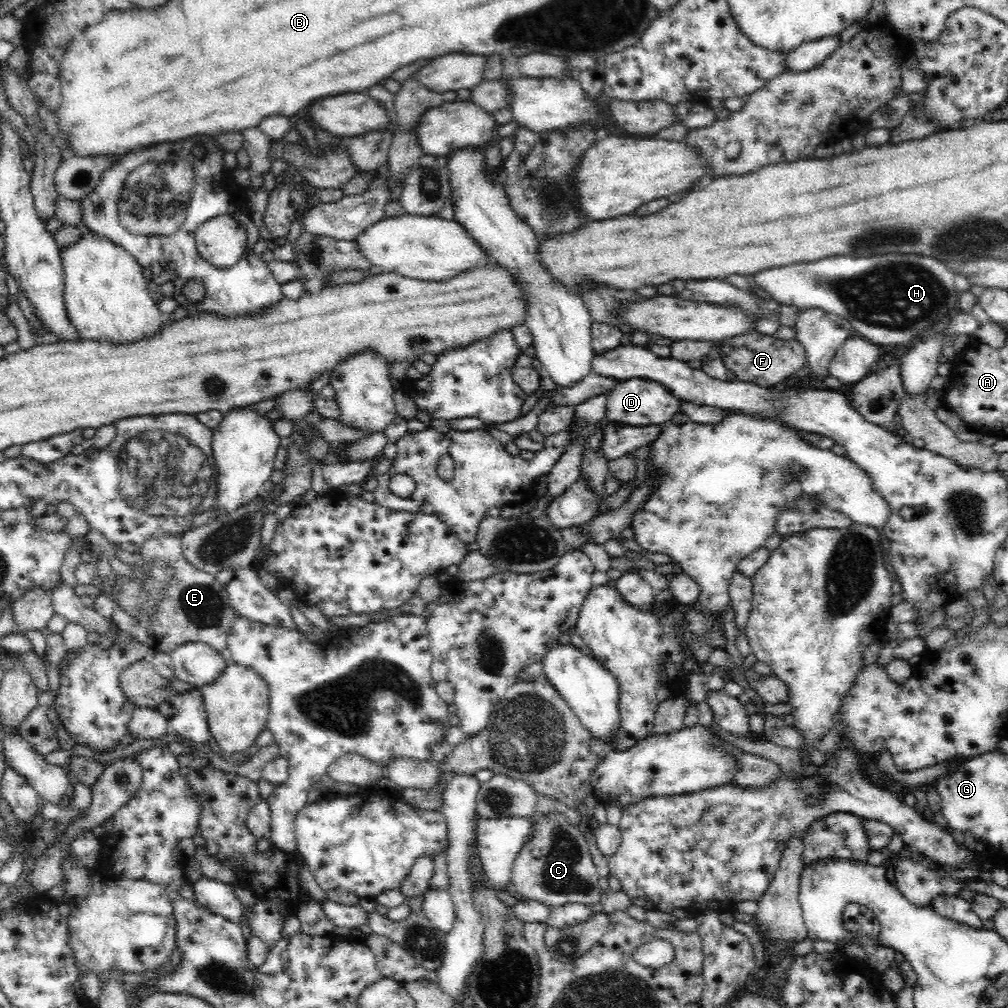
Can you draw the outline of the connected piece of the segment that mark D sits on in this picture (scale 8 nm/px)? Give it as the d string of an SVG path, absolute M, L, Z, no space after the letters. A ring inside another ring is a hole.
M630 378L621 381L607 396L606 420L630 426L665 425L679 412L681 401L656 381Z

